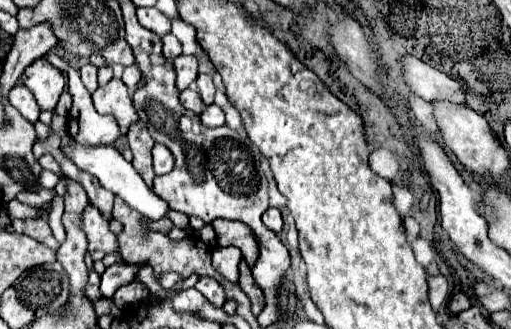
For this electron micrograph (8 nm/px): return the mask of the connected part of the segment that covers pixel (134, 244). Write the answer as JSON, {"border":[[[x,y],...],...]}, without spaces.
{"border":[[[114,201],[114,211],[112,211],[112,217],[118,219],[124,229],[122,233],[118,235],[118,241],[120,241],[120,255],[124,261],[130,261],[130,263],[140,263],[140,261],[148,261],[148,265],[154,269],[154,277],[158,277],[160,273],[178,273],[182,275],[184,279],[190,277],[190,275],[208,275],[212,279],[216,279],[218,283],[224,285],[228,297],[236,297],[236,285],[226,281],[220,273],[214,271],[214,267],[210,265],[210,247],[206,243],[200,241],[200,237],[184,237],[182,241],[170,241],[164,233],[154,233],[154,231],[148,231],[142,227],[144,221],[148,221],[146,217],[138,215],[138,211],[134,209],[128,209],[124,205],[124,201]]]}

